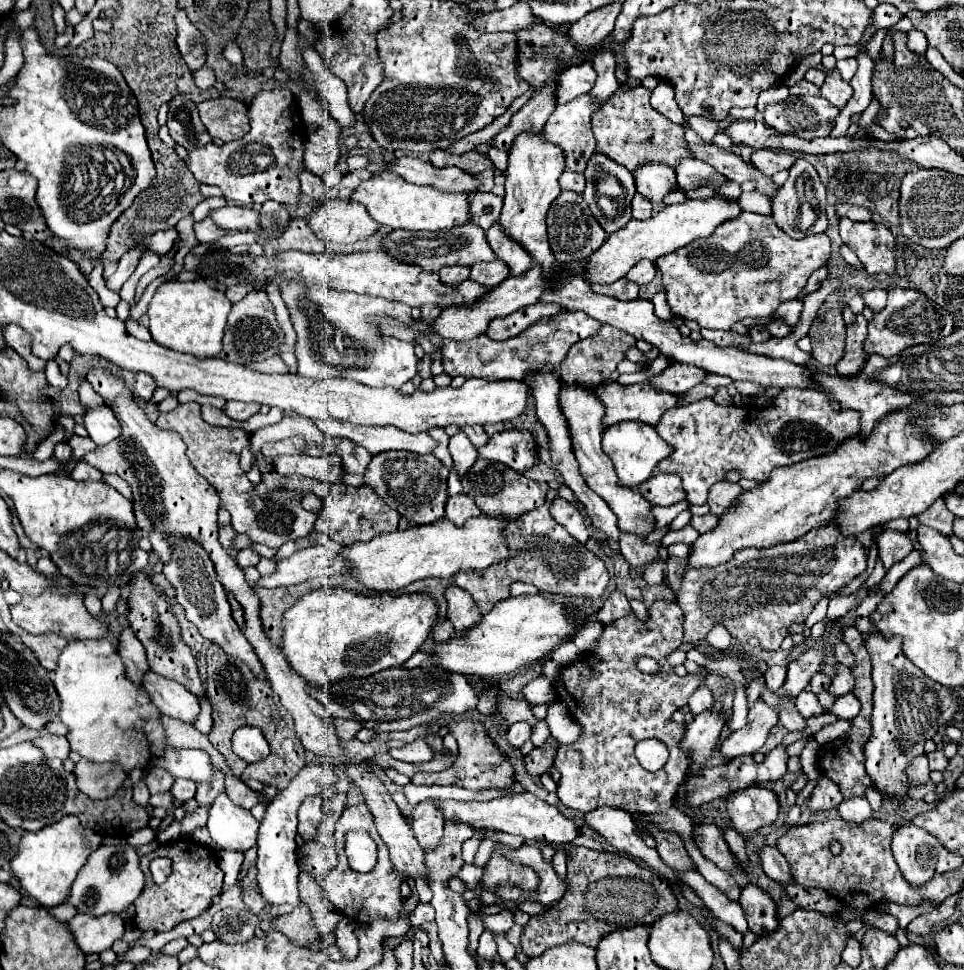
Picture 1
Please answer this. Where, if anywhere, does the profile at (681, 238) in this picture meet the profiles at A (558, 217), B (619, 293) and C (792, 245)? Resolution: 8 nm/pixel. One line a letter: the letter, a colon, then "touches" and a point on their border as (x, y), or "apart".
A: touches (595, 251)
B: touches (609, 283)
C: touches (698, 238)

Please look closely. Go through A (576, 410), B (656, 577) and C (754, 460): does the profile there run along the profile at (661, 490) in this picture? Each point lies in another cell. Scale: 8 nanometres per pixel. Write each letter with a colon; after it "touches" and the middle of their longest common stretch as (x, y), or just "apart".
A: touches (643, 497)
B: apart
C: touches (680, 480)

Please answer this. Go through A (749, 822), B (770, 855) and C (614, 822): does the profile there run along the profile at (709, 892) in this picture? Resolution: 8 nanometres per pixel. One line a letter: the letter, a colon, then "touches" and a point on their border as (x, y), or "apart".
A: apart
B: apart
C: touches (678, 878)

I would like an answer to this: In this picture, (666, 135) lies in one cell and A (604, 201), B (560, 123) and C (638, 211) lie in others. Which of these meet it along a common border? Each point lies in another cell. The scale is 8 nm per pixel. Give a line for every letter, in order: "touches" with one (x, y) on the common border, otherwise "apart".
A: touches (614, 160)
B: touches (592, 130)
C: apart

